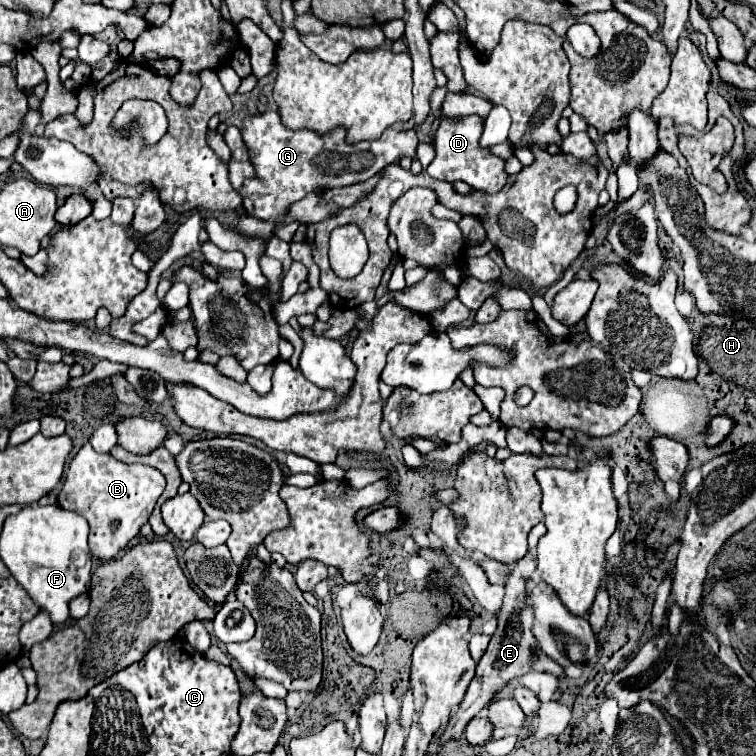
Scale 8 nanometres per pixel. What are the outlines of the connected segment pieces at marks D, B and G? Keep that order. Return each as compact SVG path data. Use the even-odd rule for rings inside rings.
M461 118L461 122L449 122L441 120L441 126L437 130L437 140L435 140L435 160L427 166L427 174L437 180L445 182L457 182L463 180L475 190L485 190L489 194L495 194L501 190L509 176L501 170L499 158L493 158L487 148L479 148L479 136L483 132L483 122L481 118Z
M89 442L69 462L59 506L81 514L89 522L89 550L95 558L111 560L139 534L139 528L149 520L149 514L165 490L165 478L159 470L143 464L123 464L111 454L95 452Z
M267 110L263 114L255 114L251 118L243 120L241 126L241 138L249 150L249 160L255 168L255 176L253 178L245 178L239 196L243 200L243 208L249 216L253 218L277 218L283 220L287 208L305 198L309 192L313 192L313 186L327 186L327 188L337 188L337 186L349 186L349 184L357 184L357 182L365 182L371 176L379 174L385 166L399 162L399 158L415 156L415 148L417 148L417 134L415 130L385 130L377 140L363 140L363 142L355 142L349 144L345 142L345 128L333 128L325 134L313 132L313 130L289 130L283 122L281 122L281 114L279 110Z

